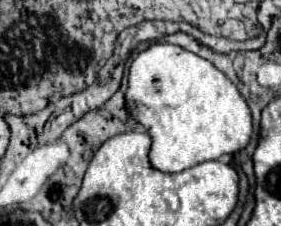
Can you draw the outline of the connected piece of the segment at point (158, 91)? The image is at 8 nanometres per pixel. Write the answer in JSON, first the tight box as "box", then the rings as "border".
{"box":[127,44,251,172],"border":[[[151,44],[147,50],[137,54],[129,72],[127,110],[139,124],[149,128],[149,136],[153,138],[149,158],[153,168],[161,172],[181,172],[205,160],[235,154],[243,150],[251,138],[251,112],[237,86],[209,60],[173,44]]]}

